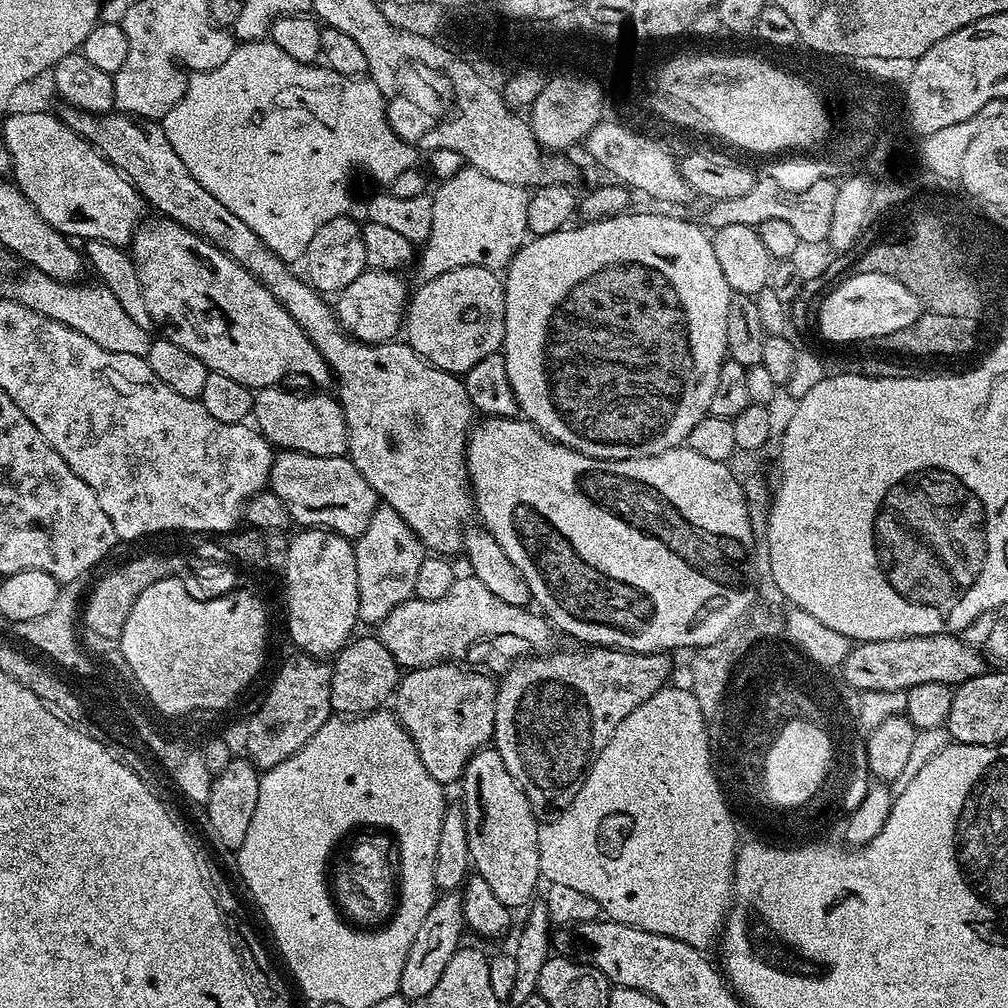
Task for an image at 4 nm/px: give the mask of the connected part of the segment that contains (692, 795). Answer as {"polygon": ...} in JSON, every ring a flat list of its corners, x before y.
{"polygon":[[672,687,660,688,658,694,646,698,646,702,642,702,642,706,630,710,630,714,626,714,626,718,622,718,622,722,618,722,618,730,614,730,610,742,606,742,604,749,588,765,584,774,584,782,581,784,578,794,574,794,570,806,563,808,559,814,553,815,556,817,549,824,546,822,540,824,540,833,538,834,540,875,548,884,567,885,571,889,588,894,590,898,594,898,594,901,600,904,600,911,607,919,617,920,642,930,650,930,654,934,666,934,670,938,678,938,695,948,708,950,715,940,717,943,721,939,724,922,734,904,734,899,731,896,729,869,732,869,732,865,736,862,738,820,712,767,709,744,710,728,702,711,699,710,698,702,687,687]]}

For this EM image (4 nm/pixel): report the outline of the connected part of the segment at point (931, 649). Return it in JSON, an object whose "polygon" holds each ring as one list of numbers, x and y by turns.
{"polygon":[[956,634,942,636,903,636,902,638,886,638,885,640,865,640,849,647,844,663,840,665,838,672,842,674,843,683,849,688,855,688,858,693,870,690,886,690,887,692,908,692,914,686,922,683,942,683,949,686,961,684,963,680,969,680,980,676,986,670,986,660,979,651,976,652,968,644,960,641]]}

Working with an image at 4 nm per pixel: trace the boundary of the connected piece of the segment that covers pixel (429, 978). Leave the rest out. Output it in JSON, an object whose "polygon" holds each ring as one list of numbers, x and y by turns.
{"polygon":[[459,891,445,892,437,895,435,904,430,906,430,914,422,921,414,943,410,945,410,954,406,954,406,966,402,966,399,995,405,996,409,1002,427,1001,430,990,438,986,438,978,442,978,442,970,446,970,446,962,454,958,454,954,462,946,460,940,466,933,464,922,464,898]]}

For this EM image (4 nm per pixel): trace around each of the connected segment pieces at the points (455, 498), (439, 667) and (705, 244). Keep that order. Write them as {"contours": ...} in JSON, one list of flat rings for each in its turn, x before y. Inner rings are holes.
{"contours":[[[61,107,58,115,70,130,77,132,81,138,91,142,100,153,108,159,108,163,119,168,120,172,131,180,136,191,144,197,149,209,155,210,161,217,180,223,186,230,209,240,218,250,222,250,234,262,238,262,250,274,257,276,267,286,270,294,278,298,281,306,288,311,290,318,298,322,298,326,308,335,310,342,326,358,328,367,334,377,334,392,340,401,340,409,346,418,348,431,347,457,358,466,358,474,366,478,366,482,376,491,377,497,388,504,398,514,402,514,402,522,414,530,417,538,424,543,429,553,452,558,463,549,464,529,468,520,474,516,474,497,472,483,468,477,466,450,468,449,468,433,474,423,474,409,466,394,463,379,457,373,435,368,423,360,406,342,389,342,386,344,366,344,363,340,350,338,348,333,336,321,333,305,328,304,323,295,317,292,307,279,295,276,289,265,278,254,274,254,238,218,230,214,214,194,210,194,186,170,182,158,178,158,174,146,164,133,163,123,155,120,133,118,127,112,113,110,103,114,80,112,77,108]],[[456,662,427,664,424,668,413,668,401,675,394,693,394,711,400,725,410,734,418,750,418,758,422,758,422,766,430,770,430,778,445,786,451,786,455,780,457,783,474,753,492,740,496,690,497,685,487,671,473,670]],[[629,210,604,220,581,223,581,228,569,226,554,234,537,236,516,250,516,256,506,267,508,276,503,277,506,326,502,355,506,362,506,378,510,378,510,386,516,395,517,409,523,419,529,420,542,435,599,460,646,458,681,447,687,441,690,430,694,430,694,426,709,415,710,401,718,386,718,370,722,370,728,356,727,311,733,291,728,287,726,278,722,278,711,235,697,224,691,224,680,216]]]}

